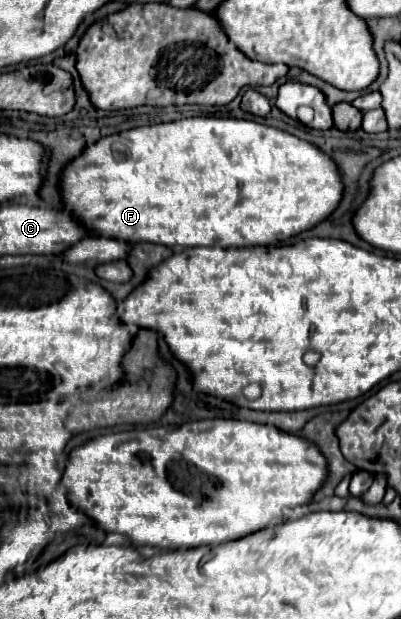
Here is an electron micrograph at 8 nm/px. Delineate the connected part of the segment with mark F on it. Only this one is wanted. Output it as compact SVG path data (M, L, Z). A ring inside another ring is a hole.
M182 118L98 140L68 164L62 172L60 188L66 208L72 210L72 214L80 214L80 218L84 218L88 226L96 226L96 230L102 228L96 236L114 236L132 244L154 242L188 248L230 248L274 244L312 230L338 208L342 200L342 174L332 156L280 128L242 118ZM222 170L224 176L228 176L224 180L236 178L236 190L230 188L232 182L224 182L224 204ZM234 192L238 194L236 202L226 200Z

